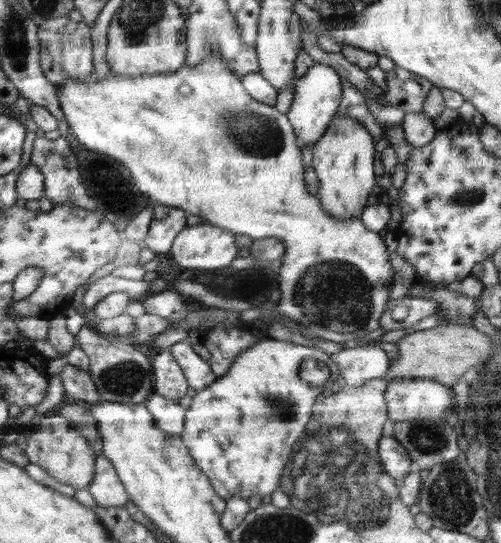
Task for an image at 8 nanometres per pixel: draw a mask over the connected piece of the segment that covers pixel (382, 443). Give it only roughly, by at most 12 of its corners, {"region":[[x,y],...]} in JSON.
{"region":[[392,437],[379,440],[384,472],[397,482],[409,474],[412,461]]}

